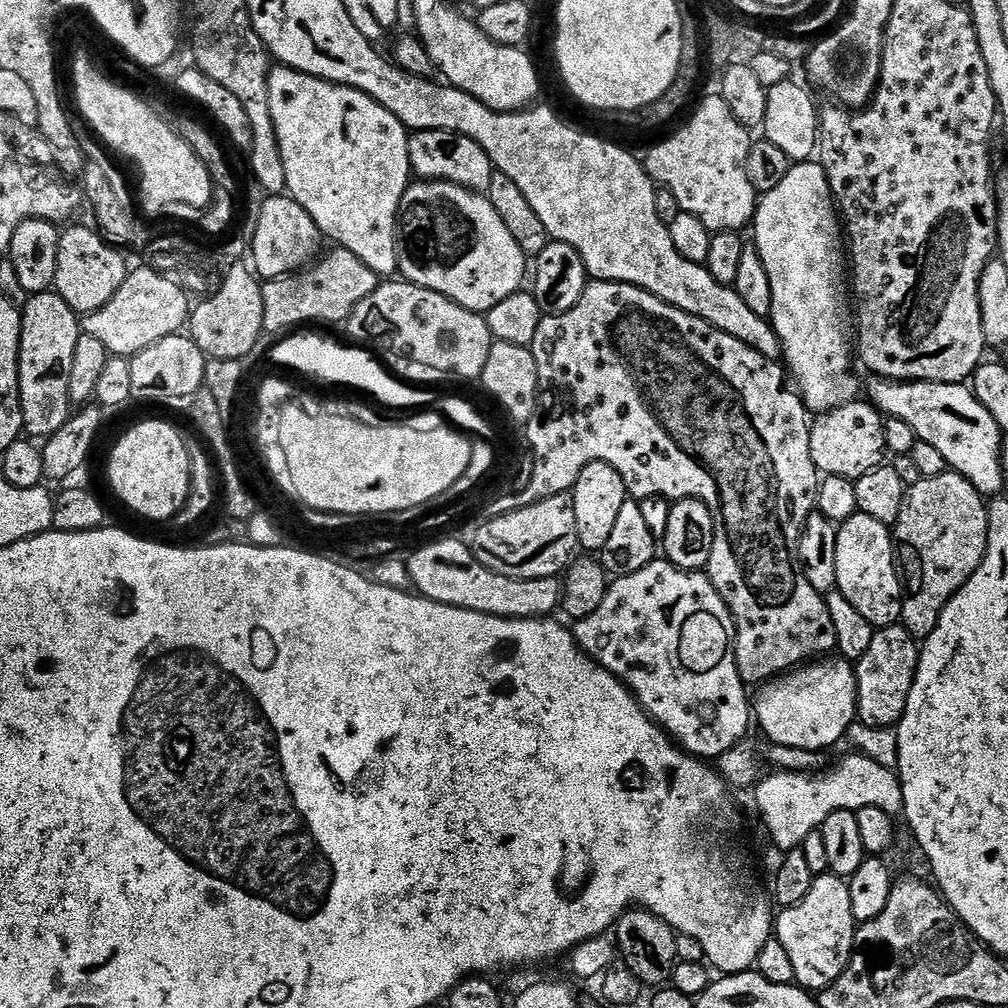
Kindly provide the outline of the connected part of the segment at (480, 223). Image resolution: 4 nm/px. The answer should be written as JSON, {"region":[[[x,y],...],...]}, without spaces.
{"region":[[[417,179],[415,182],[409,183],[407,190],[404,191],[400,210],[401,213],[398,217],[398,239],[396,242],[396,262],[399,275],[407,280],[409,284],[417,284],[426,290],[434,290],[438,294],[458,302],[458,306],[481,314],[487,314],[494,306],[498,306],[498,302],[502,302],[502,298],[510,298],[510,294],[521,291],[523,284],[520,283],[523,280],[525,283],[526,280],[526,272],[524,276],[524,263],[526,263],[524,251],[522,246],[518,246],[518,242],[514,242],[514,234],[510,234],[510,230],[506,230],[506,222],[502,222],[502,217],[498,214],[498,210],[494,210],[494,206],[488,200],[487,195],[472,192],[469,188],[451,184],[445,180]]]}

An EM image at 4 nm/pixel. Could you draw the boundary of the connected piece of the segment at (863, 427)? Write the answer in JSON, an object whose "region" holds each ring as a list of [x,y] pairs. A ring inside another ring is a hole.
{"region":[[[842,402],[828,412],[821,412],[811,421],[810,454],[817,473],[855,482],[862,478],[862,474],[870,474],[870,470],[885,463],[888,447],[884,433],[885,417],[880,409],[868,402],[848,403]]]}

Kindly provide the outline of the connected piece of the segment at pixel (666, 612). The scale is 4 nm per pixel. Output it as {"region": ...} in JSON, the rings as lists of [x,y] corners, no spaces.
{"region":[[[657,558],[651,564],[642,566],[642,570],[638,570],[634,574],[617,576],[609,583],[608,593],[604,595],[602,606],[598,606],[598,610],[594,610],[594,614],[575,621],[574,635],[577,642],[580,643],[581,650],[592,657],[593,660],[597,660],[610,674],[614,674],[619,680],[624,681],[625,686],[632,691],[633,696],[640,703],[641,708],[688,755],[697,757],[705,762],[712,762],[722,754],[726,754],[726,750],[730,750],[747,737],[744,735],[748,732],[748,723],[753,723],[754,713],[750,707],[749,689],[746,687],[744,679],[740,676],[740,671],[736,665],[736,623],[732,620],[732,611],[728,609],[726,602],[718,594],[718,590],[714,590],[714,586],[708,581],[708,577],[703,571],[685,570],[676,567],[675,564],[667,559]]]}

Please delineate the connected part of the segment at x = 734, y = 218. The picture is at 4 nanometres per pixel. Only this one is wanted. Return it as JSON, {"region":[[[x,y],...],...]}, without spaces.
{"region":[[[712,94],[708,96],[700,104],[700,109],[692,116],[692,121],[685,126],[681,132],[673,134],[669,140],[664,140],[661,144],[656,144],[648,152],[648,160],[646,159],[646,167],[648,169],[648,175],[652,177],[653,181],[661,189],[667,190],[670,194],[674,194],[674,198],[678,202],[681,212],[689,212],[694,214],[694,218],[698,218],[698,222],[702,222],[702,226],[706,226],[709,233],[715,234],[717,232],[740,232],[744,230],[744,227],[753,223],[756,215],[756,205],[758,203],[758,193],[754,190],[754,186],[750,182],[750,174],[746,174],[746,158],[750,154],[750,146],[754,143],[753,137],[751,136],[749,129],[743,128],[738,122],[738,118],[734,118],[734,114],[730,114],[730,106],[726,106],[726,102],[718,94]]]}

